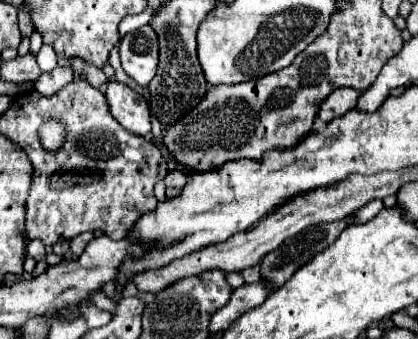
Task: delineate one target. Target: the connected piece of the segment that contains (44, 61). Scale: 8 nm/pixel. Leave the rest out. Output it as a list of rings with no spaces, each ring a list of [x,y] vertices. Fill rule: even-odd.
[[[41,47],[39,55],[37,55],[37,65],[41,71],[51,71],[57,65],[57,55],[55,55],[53,47]]]

